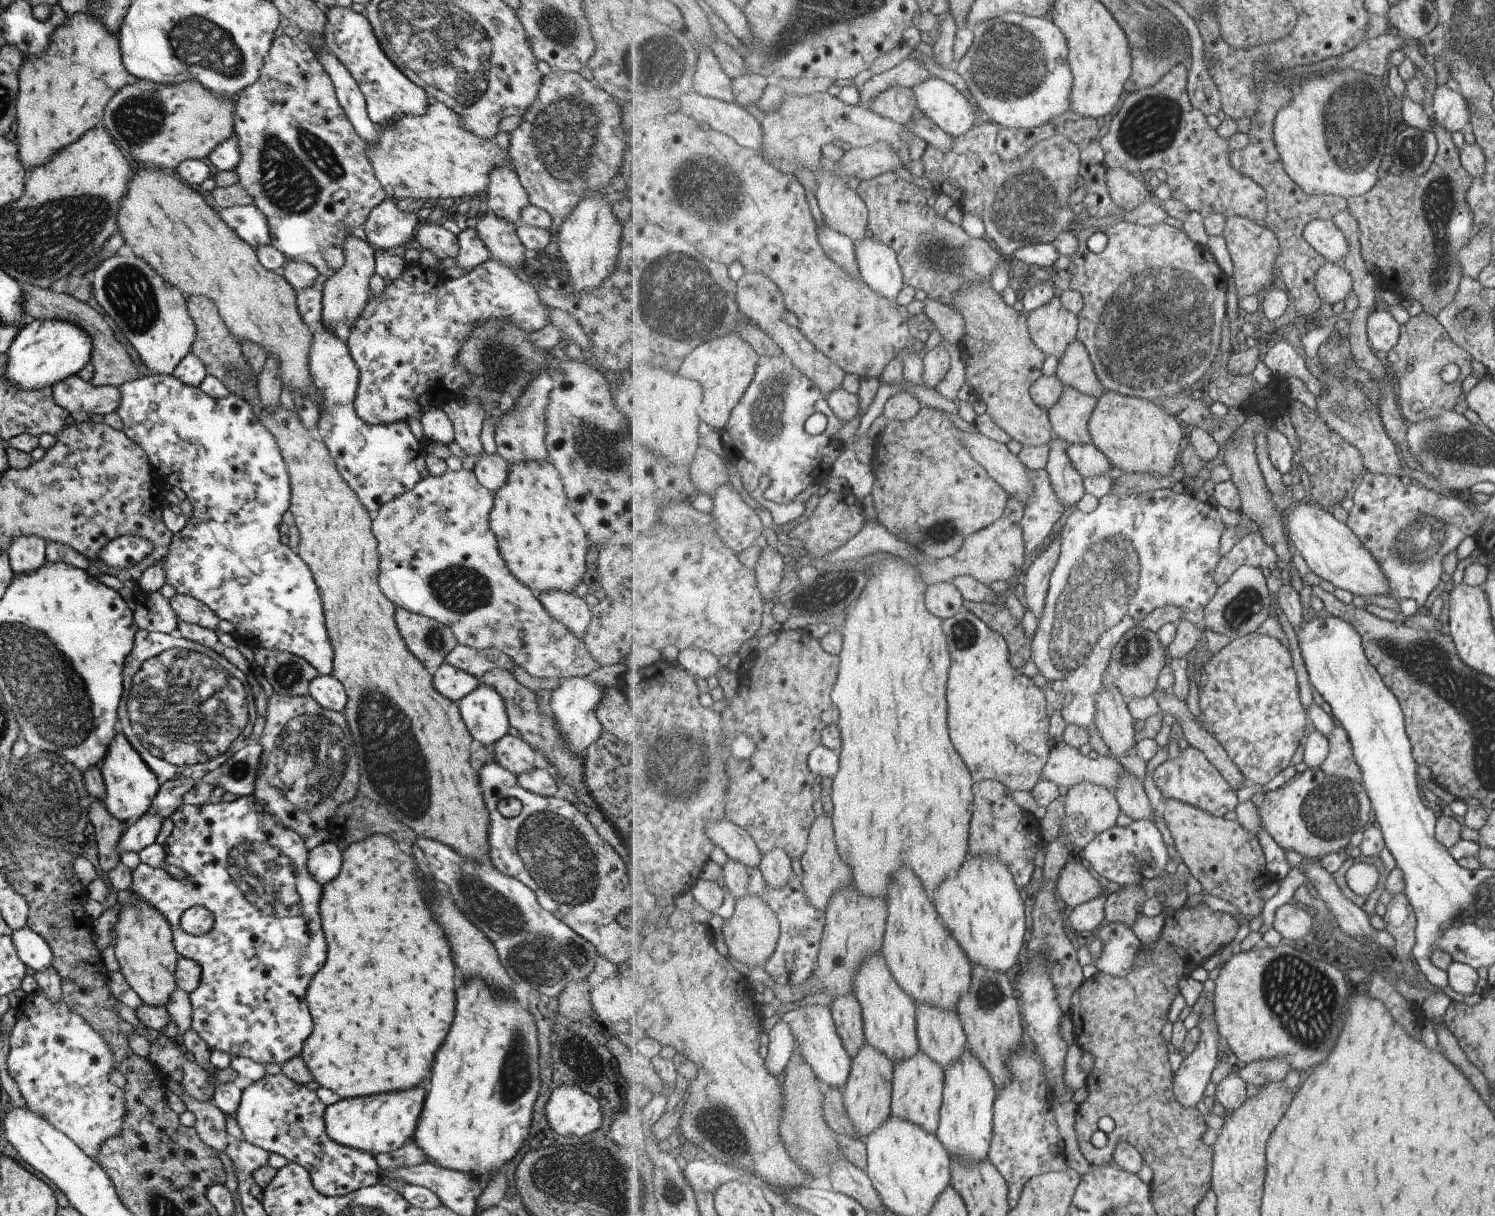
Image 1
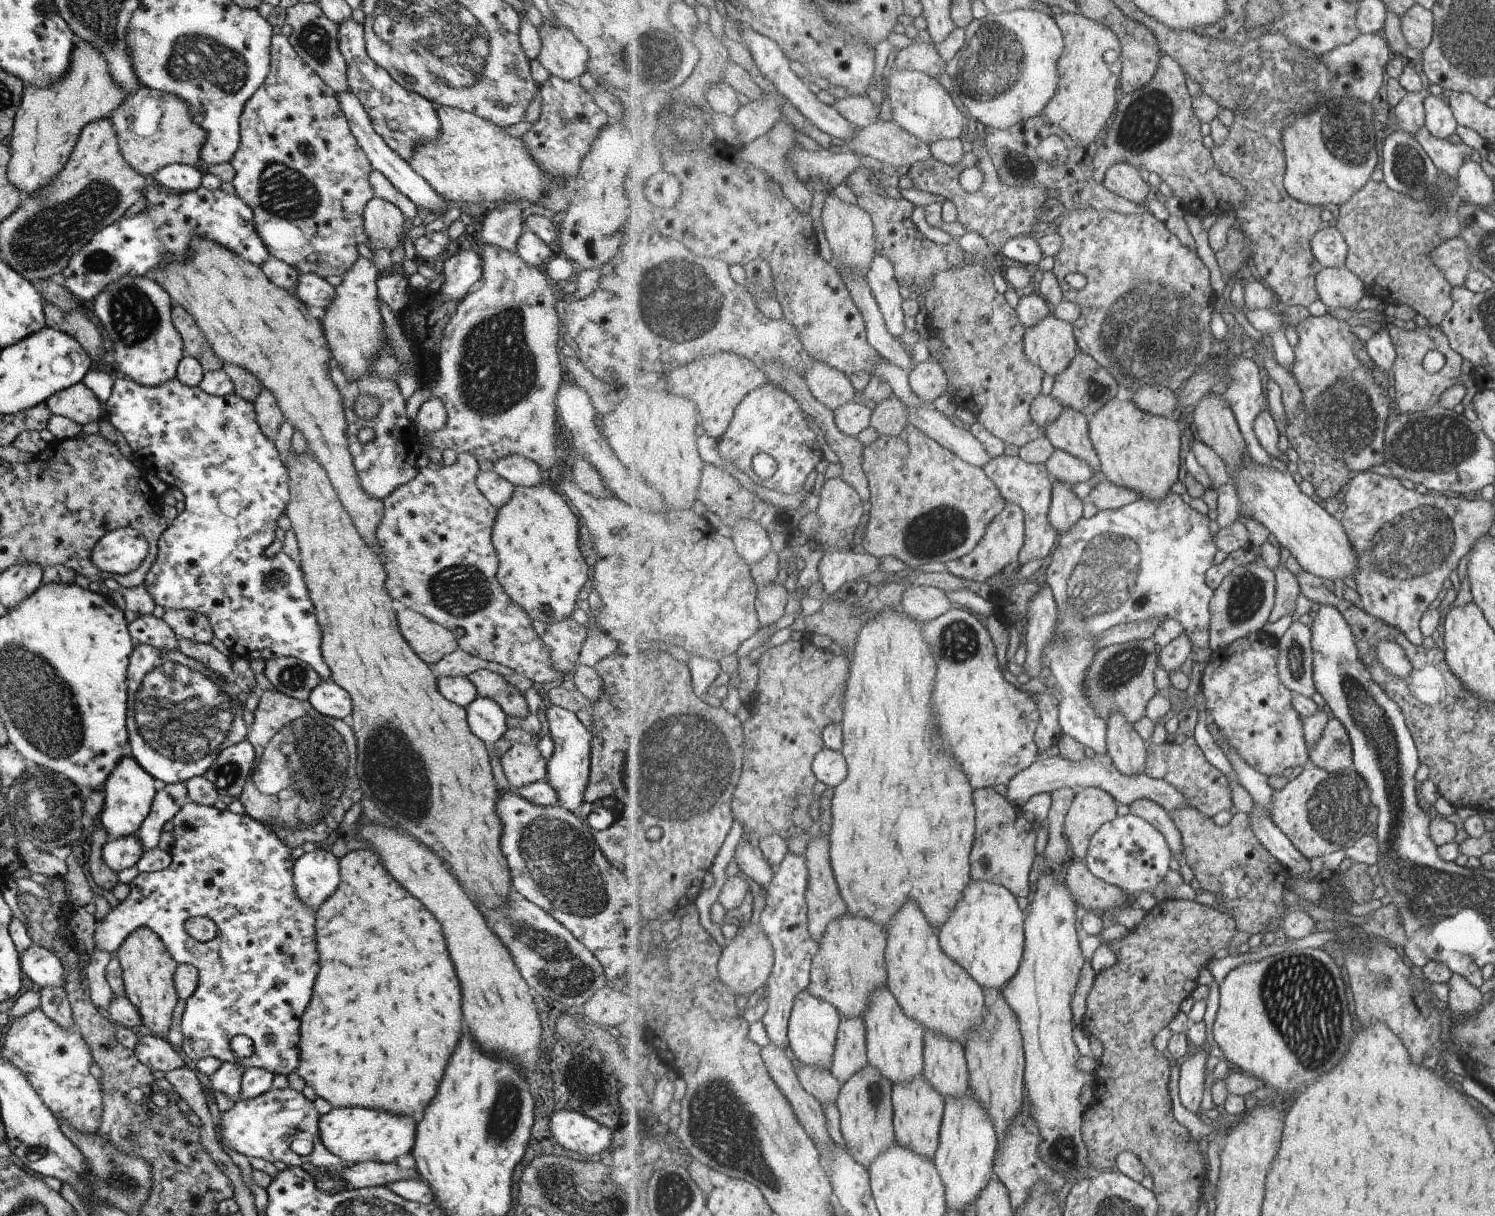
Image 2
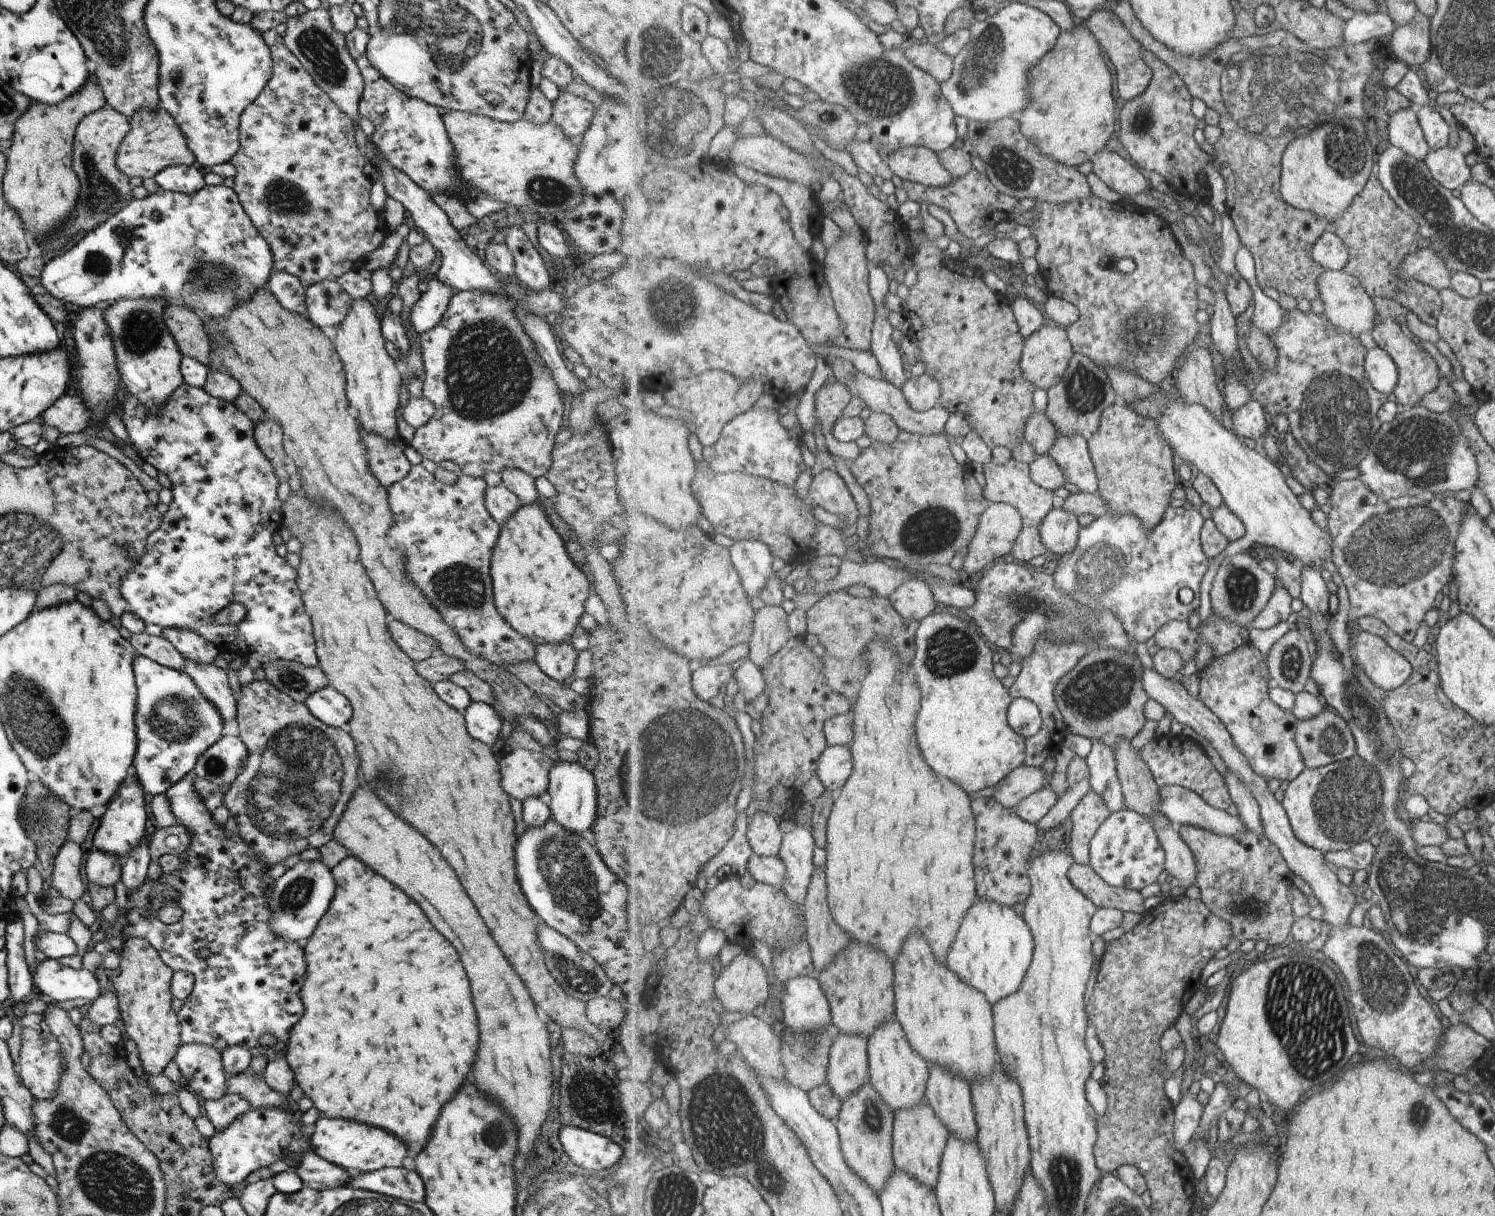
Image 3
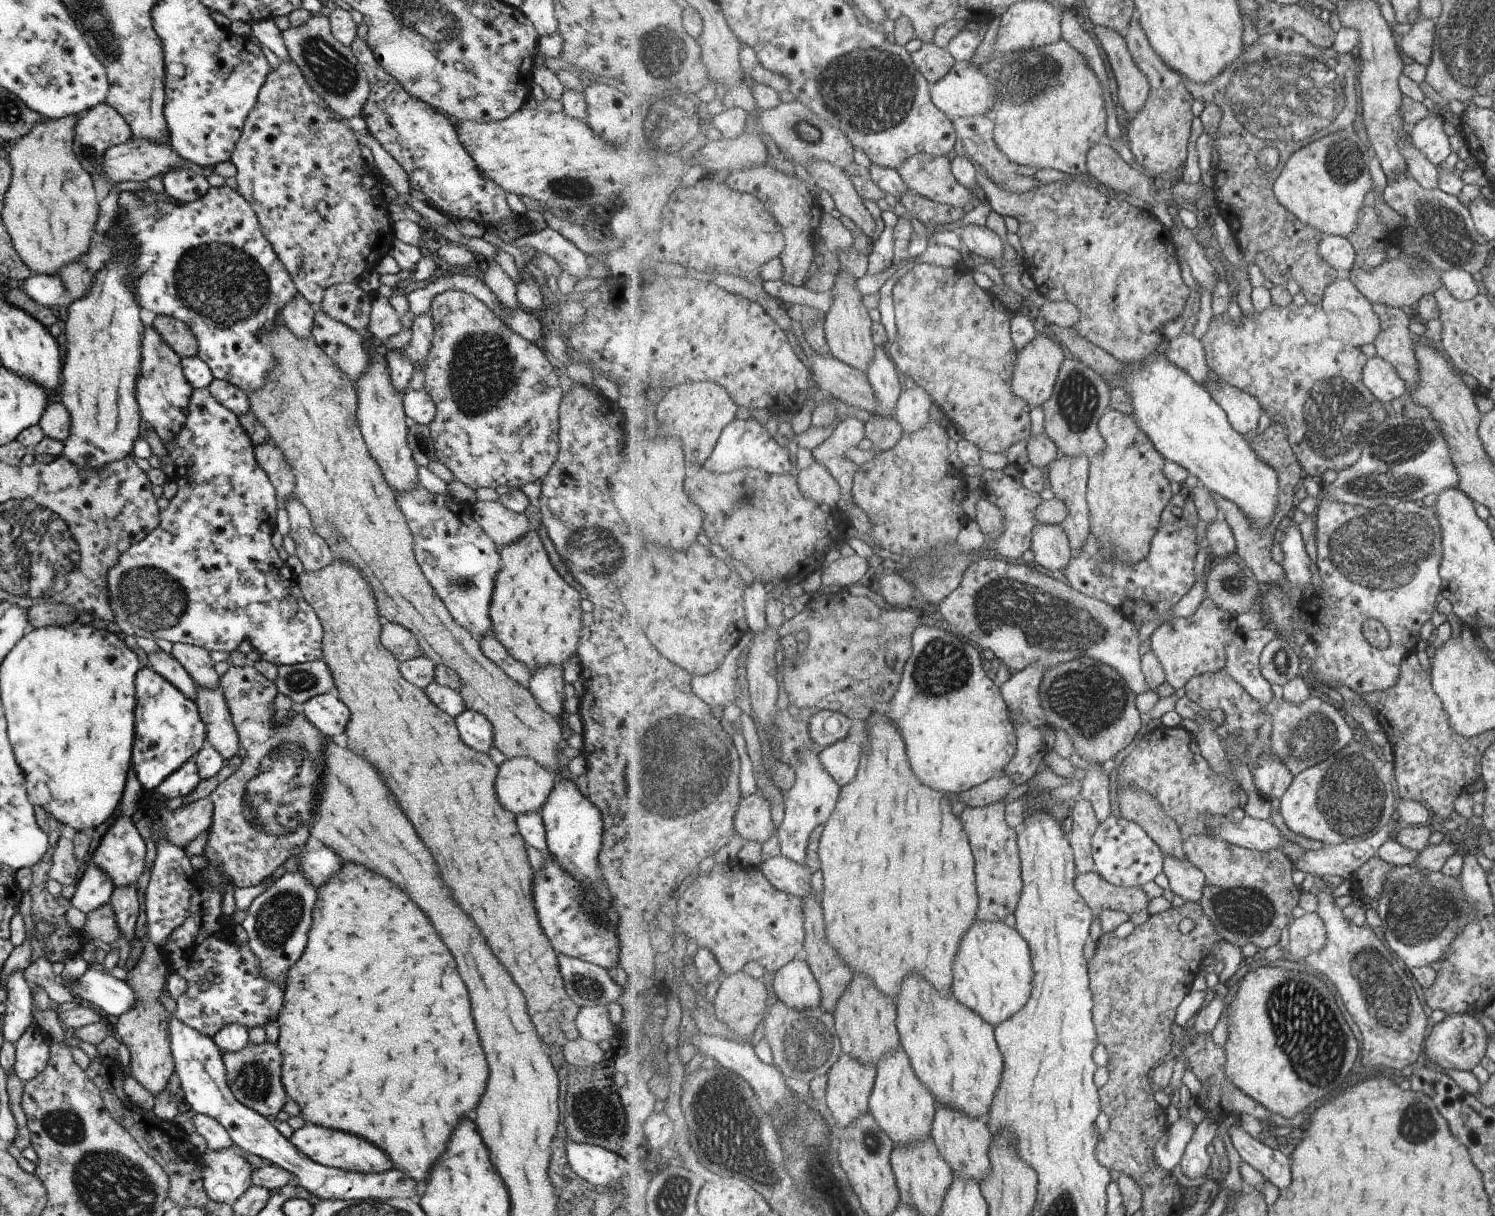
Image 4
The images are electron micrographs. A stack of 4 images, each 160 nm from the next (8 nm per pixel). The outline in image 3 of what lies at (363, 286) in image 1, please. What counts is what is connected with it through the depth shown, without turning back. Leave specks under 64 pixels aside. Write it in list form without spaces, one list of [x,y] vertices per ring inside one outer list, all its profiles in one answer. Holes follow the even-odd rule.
[[[369,298],[351,299],[342,321],[335,327],[333,346],[344,368],[345,396],[349,411],[359,427],[381,435],[388,441],[397,440],[395,410],[399,404],[401,368],[387,354],[380,331],[378,308]]]

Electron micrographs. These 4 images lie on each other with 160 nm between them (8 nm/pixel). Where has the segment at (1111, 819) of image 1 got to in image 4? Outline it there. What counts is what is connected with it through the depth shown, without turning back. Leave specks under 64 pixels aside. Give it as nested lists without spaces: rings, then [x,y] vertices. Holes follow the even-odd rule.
[[[1078,798],[1074,802],[1070,843],[1076,858],[1076,869],[1085,874],[1095,870],[1092,838],[1101,822],[1090,800]]]

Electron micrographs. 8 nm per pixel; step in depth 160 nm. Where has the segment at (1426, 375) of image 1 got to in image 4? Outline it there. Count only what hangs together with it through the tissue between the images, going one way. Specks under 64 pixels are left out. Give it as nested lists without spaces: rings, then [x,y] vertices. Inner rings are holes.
[[[1374,303],[1380,316],[1380,333],[1374,340],[1376,352],[1392,362],[1411,393],[1420,385],[1420,364],[1416,355],[1416,337],[1409,331],[1413,318],[1401,308],[1385,303]]]

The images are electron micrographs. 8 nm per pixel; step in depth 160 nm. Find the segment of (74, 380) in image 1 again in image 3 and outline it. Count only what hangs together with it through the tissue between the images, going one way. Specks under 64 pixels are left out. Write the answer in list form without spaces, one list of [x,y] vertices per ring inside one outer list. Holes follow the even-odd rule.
[[[63,393],[53,404],[50,404],[41,414],[43,427],[52,426],[61,435],[68,432],[84,432],[90,426],[90,410],[84,405],[77,394]]]

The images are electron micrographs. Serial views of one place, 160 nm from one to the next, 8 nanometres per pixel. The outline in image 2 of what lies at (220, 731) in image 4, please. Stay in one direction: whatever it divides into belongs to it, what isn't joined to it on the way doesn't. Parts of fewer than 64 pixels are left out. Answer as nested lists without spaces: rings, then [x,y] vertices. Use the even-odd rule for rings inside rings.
[[[185,638],[177,639],[177,647],[183,656],[192,658],[204,664],[209,671],[216,674],[217,678],[231,682],[234,679],[228,657],[217,652],[211,644],[199,644],[199,642],[189,642]]]

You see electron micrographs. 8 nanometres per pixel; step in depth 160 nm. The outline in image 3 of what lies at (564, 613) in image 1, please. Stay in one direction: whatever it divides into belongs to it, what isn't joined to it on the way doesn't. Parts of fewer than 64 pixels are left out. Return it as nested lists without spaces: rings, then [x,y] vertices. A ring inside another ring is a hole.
[[[569,639],[560,643],[541,643],[536,646],[534,663],[547,677],[561,682],[574,671],[577,655]]]

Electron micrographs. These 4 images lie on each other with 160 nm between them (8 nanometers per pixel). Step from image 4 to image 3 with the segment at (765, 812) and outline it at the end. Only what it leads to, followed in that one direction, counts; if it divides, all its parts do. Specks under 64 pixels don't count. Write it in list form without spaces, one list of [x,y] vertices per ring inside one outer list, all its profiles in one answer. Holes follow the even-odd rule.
[[[761,811],[751,818],[748,825],[751,846],[754,852],[762,857],[779,856],[784,835],[779,828],[779,819]]]

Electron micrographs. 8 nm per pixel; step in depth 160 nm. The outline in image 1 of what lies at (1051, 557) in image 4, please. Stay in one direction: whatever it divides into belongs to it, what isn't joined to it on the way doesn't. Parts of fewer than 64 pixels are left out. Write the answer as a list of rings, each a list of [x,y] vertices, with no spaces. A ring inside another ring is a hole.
[[[1054,434],[1049,444],[1051,452],[1046,470],[1049,472],[1053,490],[1065,508],[1076,510],[1077,503],[1086,494],[1085,479],[1073,466],[1067,454],[1069,444],[1065,444],[1065,440]]]

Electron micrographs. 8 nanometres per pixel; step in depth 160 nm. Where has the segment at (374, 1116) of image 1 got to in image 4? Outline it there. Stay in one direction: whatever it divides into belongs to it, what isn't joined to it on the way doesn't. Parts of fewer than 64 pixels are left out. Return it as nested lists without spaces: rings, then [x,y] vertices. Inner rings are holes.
[[[306,1124],[292,1132],[289,1142],[313,1162],[326,1167],[363,1174],[381,1173],[391,1168],[389,1158],[385,1156],[385,1152],[377,1150],[377,1146],[373,1146],[367,1140],[357,1138],[353,1134],[337,1132],[337,1130],[325,1128],[324,1126]]]

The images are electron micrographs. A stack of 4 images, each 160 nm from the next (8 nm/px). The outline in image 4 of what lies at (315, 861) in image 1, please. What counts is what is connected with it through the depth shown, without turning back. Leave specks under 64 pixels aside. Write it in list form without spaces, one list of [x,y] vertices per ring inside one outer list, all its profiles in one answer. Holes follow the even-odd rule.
[[[299,870],[286,872],[252,900],[241,922],[247,942],[262,966],[262,975],[271,982],[285,985],[288,968],[301,956],[312,921],[316,888]]]

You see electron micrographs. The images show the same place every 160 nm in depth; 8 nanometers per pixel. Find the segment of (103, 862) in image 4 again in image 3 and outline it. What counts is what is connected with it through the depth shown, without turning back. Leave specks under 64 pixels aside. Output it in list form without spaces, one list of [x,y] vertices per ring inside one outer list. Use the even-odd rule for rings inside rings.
[[[132,772],[122,779],[117,792],[105,805],[105,812],[98,818],[98,826],[92,838],[93,848],[123,858],[126,852],[143,838],[145,829],[148,829],[148,824],[151,822],[145,813],[144,793]]]

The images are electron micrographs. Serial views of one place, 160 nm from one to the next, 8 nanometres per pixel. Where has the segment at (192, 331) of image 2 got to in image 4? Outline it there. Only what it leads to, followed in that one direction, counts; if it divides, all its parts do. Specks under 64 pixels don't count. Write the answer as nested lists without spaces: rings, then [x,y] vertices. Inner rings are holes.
[[[155,315],[151,325],[180,358],[195,357],[198,351],[192,330],[169,315]]]

